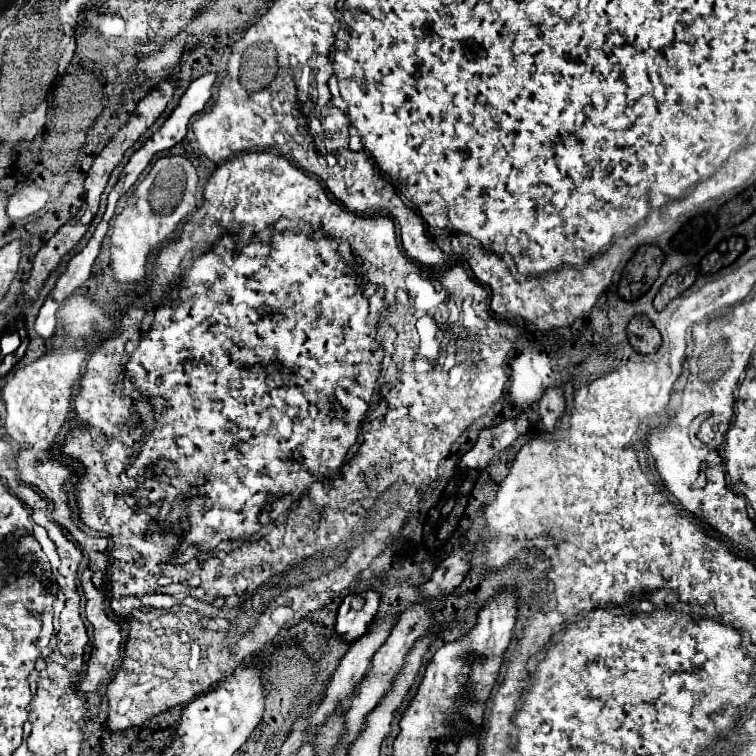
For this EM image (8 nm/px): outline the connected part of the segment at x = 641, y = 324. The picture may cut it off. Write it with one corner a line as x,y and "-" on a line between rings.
634,315
628,323
628,341
632,349
640,355
652,355
662,345
662,335
646,315

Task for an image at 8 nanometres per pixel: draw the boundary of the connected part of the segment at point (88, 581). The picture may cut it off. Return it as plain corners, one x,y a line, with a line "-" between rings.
82,575
82,589
86,595
86,619
94,627
94,643
92,643
92,655
88,659
88,671
80,679
78,687
82,691
96,691
96,687
116,669
120,661
120,643
122,643
122,631
120,625
106,615
106,605
104,605
104,595
96,589
92,575

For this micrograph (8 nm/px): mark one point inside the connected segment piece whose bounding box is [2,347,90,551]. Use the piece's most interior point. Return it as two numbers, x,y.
37,398

